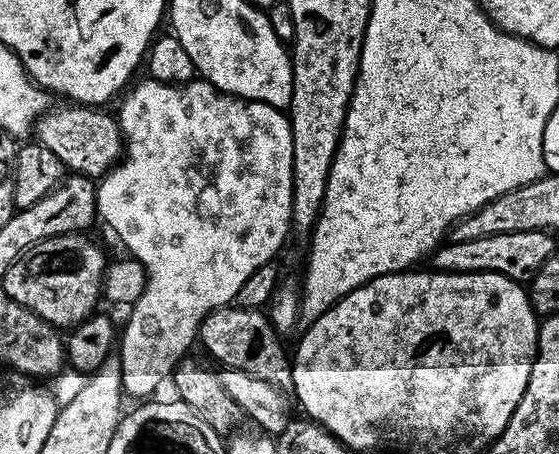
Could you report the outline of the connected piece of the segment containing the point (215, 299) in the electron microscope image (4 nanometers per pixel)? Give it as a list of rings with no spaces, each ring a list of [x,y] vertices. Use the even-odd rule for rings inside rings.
[[[145,80],[139,84],[135,90],[127,89],[125,91],[126,99],[122,102],[122,107],[116,110],[116,117],[118,119],[118,127],[122,130],[122,136],[124,139],[124,153],[120,161],[111,168],[107,170],[105,174],[102,175],[100,181],[97,183],[96,189],[98,191],[98,213],[97,217],[102,218],[107,222],[108,225],[114,229],[114,234],[127,246],[129,257],[136,259],[141,266],[146,269],[147,280],[144,292],[140,296],[140,300],[136,300],[133,306],[129,307],[128,314],[130,314],[130,323],[126,326],[126,331],[121,331],[120,334],[120,346],[122,344],[123,350],[120,351],[120,357],[122,360],[122,388],[127,395],[130,394],[134,400],[146,400],[151,397],[150,394],[162,381],[169,379],[173,375],[175,368],[177,368],[178,363],[182,361],[183,358],[187,357],[191,353],[190,345],[195,345],[196,339],[198,337],[198,329],[200,324],[205,320],[210,313],[212,313],[216,308],[221,306],[231,305],[237,299],[238,293],[240,292],[240,287],[244,285],[244,280],[248,280],[248,276],[252,276],[252,272],[256,272],[256,268],[260,268],[266,262],[274,262],[276,256],[274,253],[281,248],[286,242],[286,233],[289,235],[291,233],[292,227],[290,225],[290,217],[292,216],[292,128],[290,127],[289,117],[281,109],[276,107],[270,107],[266,103],[258,103],[256,100],[238,98],[234,94],[226,94],[224,91],[220,91],[213,86],[212,83],[205,82],[203,80],[191,80],[181,84],[175,84],[172,82],[156,82],[153,80]]]

